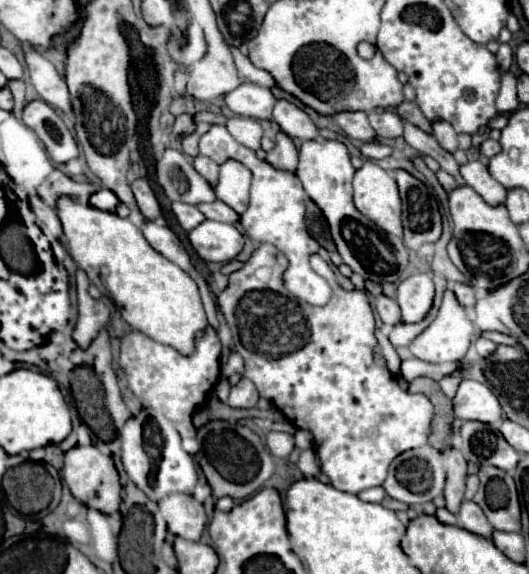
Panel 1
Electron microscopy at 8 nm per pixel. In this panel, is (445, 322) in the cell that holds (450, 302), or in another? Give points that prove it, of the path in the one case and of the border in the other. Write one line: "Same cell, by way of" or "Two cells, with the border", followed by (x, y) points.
Same cell, by way of (448, 312)

